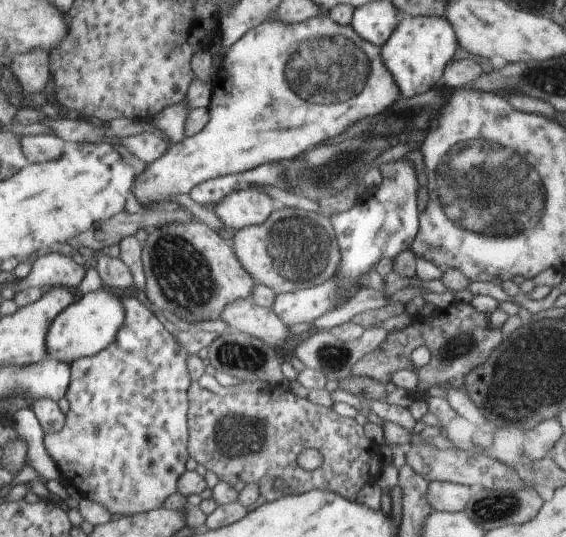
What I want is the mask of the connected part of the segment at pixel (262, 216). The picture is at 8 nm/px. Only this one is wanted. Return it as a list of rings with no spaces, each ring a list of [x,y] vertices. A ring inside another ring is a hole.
[[[256,189],[231,192],[213,206],[215,223],[222,222],[233,233],[239,228],[262,224],[279,207],[268,195]]]

